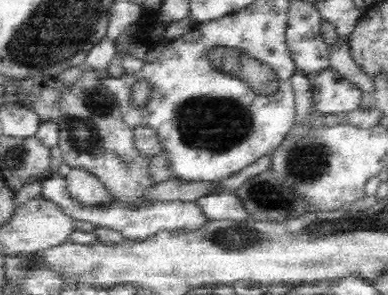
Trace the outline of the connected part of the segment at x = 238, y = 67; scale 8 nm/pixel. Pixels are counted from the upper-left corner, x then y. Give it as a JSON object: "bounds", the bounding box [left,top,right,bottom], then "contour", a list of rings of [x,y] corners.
{"bounds":[208,47,277,94],"contour":[[[213,47],[208,51],[209,62],[221,72],[234,76],[251,88],[268,94],[277,89],[275,73],[268,64],[248,55],[237,47]]]}

